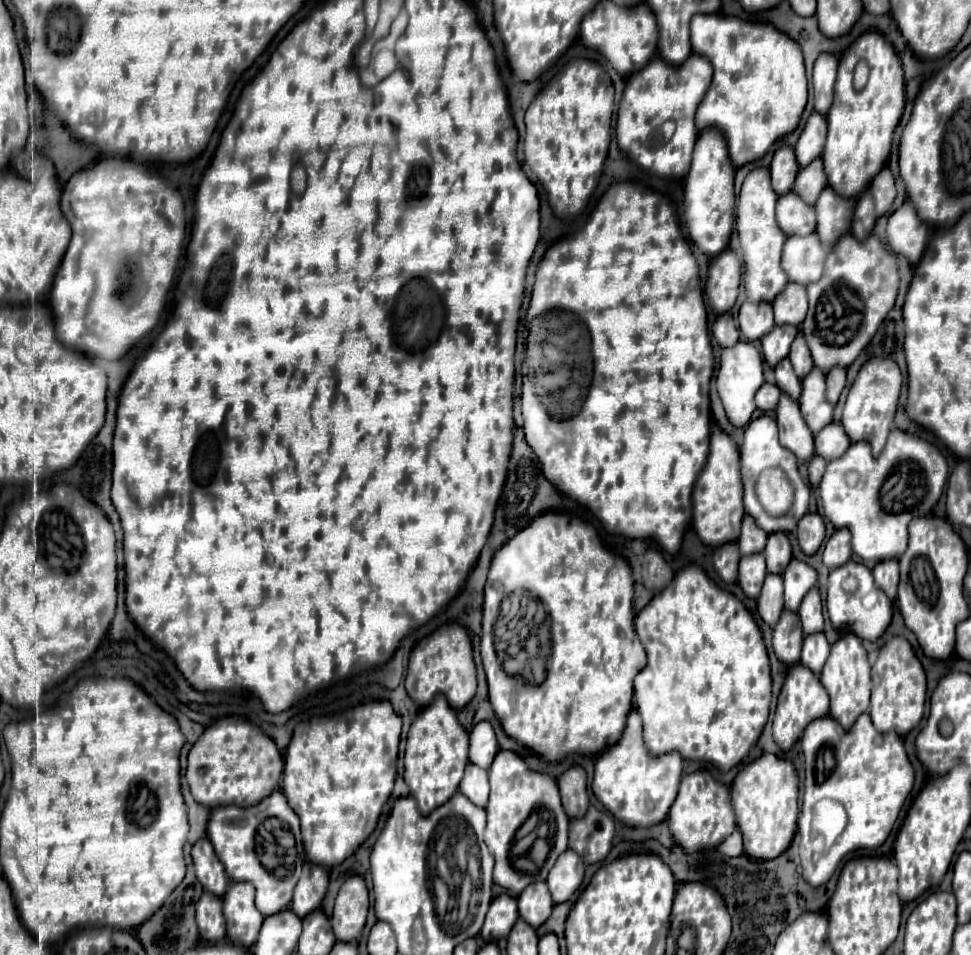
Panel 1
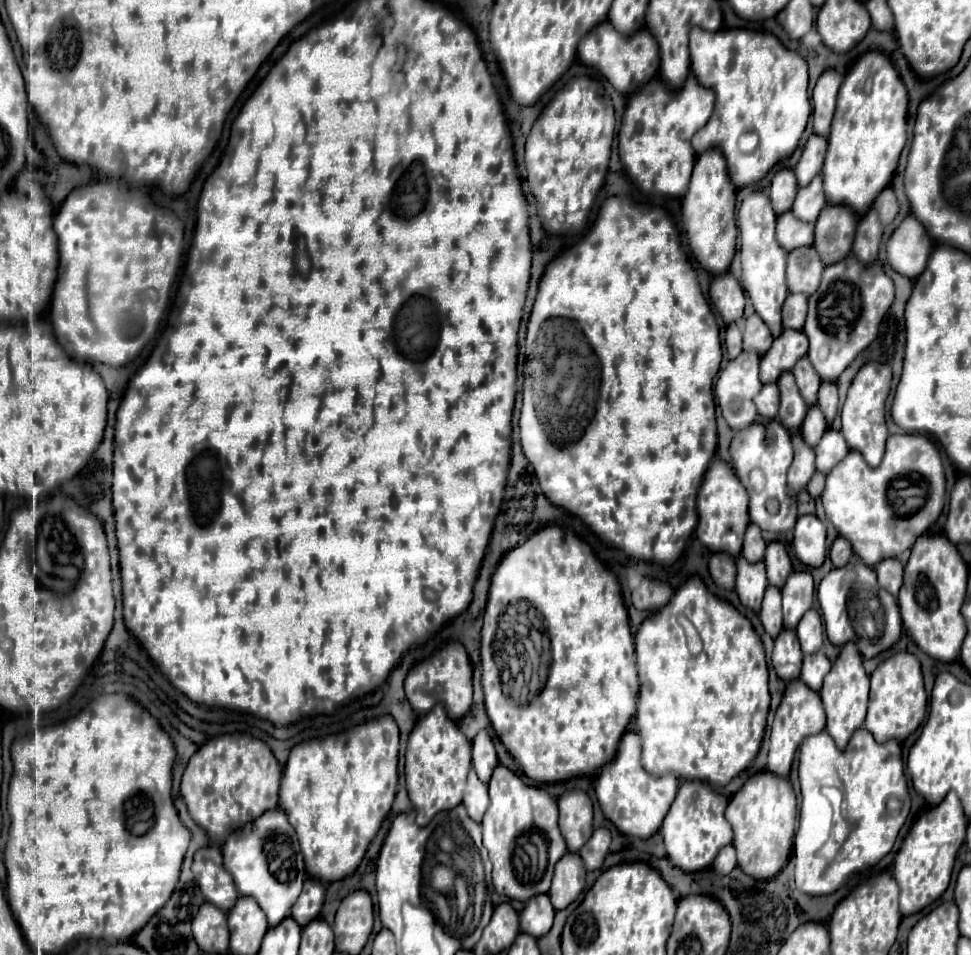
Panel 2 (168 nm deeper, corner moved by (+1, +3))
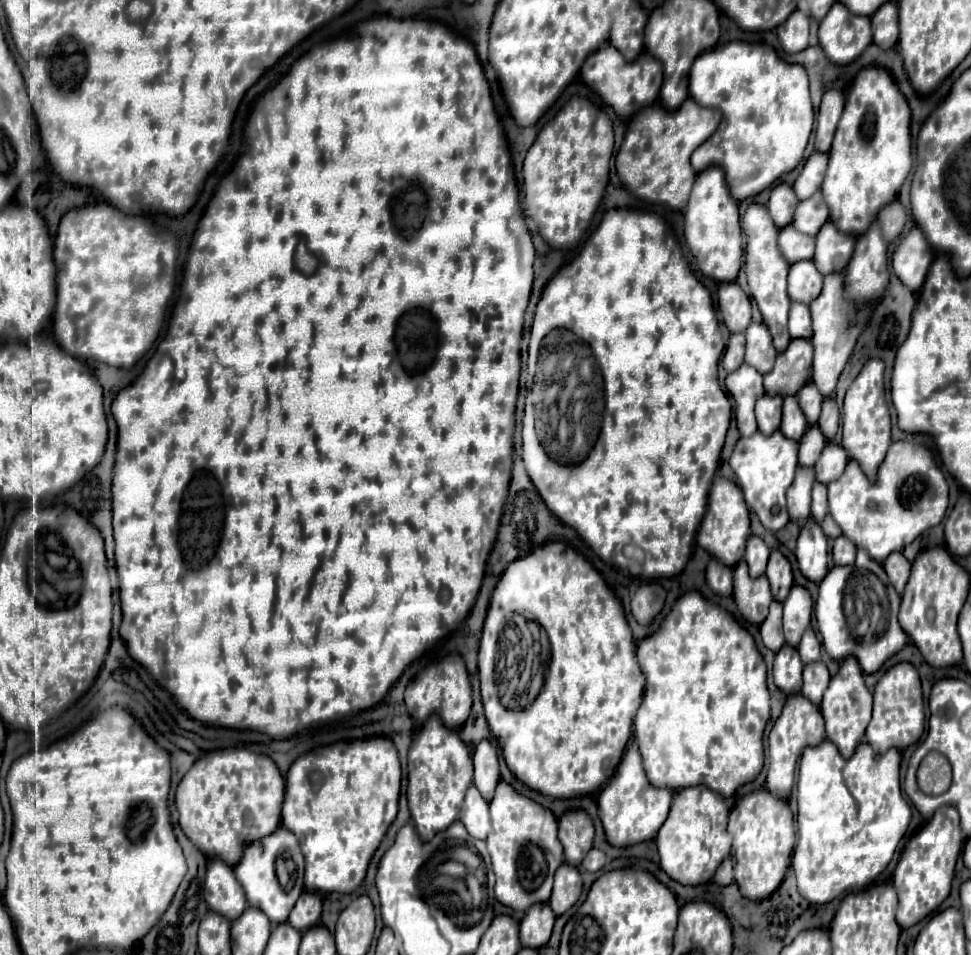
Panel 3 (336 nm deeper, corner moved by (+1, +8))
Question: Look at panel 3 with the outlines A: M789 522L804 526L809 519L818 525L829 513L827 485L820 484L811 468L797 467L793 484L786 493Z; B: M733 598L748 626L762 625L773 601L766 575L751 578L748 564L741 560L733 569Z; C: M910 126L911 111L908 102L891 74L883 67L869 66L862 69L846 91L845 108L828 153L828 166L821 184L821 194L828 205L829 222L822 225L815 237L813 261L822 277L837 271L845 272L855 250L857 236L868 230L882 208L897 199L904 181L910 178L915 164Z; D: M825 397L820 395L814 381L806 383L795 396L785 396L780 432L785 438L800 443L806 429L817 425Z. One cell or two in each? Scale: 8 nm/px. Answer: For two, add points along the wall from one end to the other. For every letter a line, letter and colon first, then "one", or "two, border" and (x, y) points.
A: two, border (817, 481), (812, 485), (810, 493), (811, 518)
B: one
C: two, border (829, 221), (841, 232), (853, 234), (856, 237)
D: two, border (797, 397), (797, 404), (808, 426)

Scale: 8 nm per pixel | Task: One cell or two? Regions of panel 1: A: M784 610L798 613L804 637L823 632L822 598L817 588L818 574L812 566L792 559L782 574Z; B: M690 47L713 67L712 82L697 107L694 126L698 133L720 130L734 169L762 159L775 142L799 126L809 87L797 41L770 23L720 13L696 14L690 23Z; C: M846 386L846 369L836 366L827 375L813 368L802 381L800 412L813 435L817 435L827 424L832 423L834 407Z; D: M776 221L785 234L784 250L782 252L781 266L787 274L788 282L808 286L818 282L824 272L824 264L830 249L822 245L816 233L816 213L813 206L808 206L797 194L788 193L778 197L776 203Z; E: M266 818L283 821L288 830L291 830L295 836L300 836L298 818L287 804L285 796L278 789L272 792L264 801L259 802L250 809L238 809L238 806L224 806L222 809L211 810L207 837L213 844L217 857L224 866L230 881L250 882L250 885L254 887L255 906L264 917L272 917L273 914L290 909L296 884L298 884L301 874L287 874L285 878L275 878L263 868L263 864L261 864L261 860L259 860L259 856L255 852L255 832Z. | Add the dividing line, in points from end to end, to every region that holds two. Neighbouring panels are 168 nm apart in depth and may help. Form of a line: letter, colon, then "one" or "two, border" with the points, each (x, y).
A: two, border (816, 587), (813, 587), (804, 596), (799, 604), (798, 612)
B: one
C: two, border (826, 375), (824, 377), (824, 397), (833, 407)
D: two, border (815, 233), (811, 232), (803, 236), (786, 237)
E: one

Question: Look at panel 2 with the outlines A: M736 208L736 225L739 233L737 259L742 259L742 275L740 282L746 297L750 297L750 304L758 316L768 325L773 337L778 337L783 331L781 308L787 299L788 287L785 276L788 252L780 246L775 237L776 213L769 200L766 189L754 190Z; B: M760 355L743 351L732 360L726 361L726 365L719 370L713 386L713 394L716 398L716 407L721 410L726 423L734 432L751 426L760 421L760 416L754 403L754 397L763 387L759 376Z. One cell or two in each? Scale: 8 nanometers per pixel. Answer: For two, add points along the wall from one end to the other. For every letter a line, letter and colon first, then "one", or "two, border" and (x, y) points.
A: one
B: one

